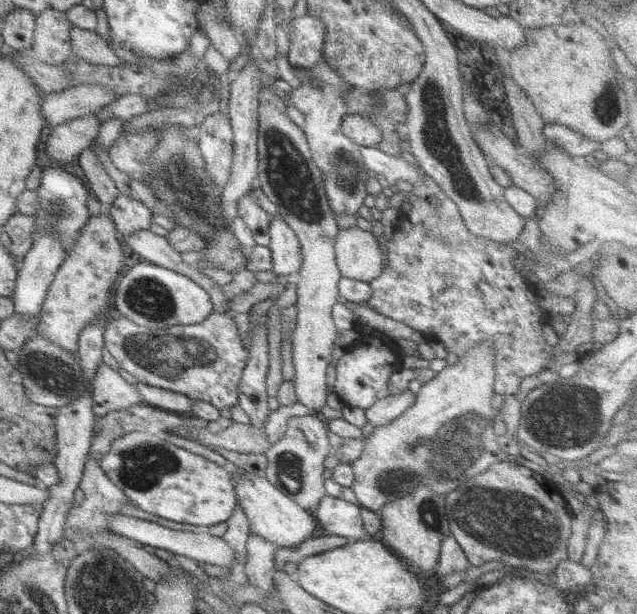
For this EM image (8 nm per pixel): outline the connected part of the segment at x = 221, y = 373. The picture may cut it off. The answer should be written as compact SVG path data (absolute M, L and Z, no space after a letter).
M212 312L201 323L176 325L164 330L140 327L124 317L114 316L104 324L103 347L120 368L144 385L178 393L190 397L192 401L208 403L219 411L237 404L238 384L246 365L247 349L242 347L237 327L230 315Z

